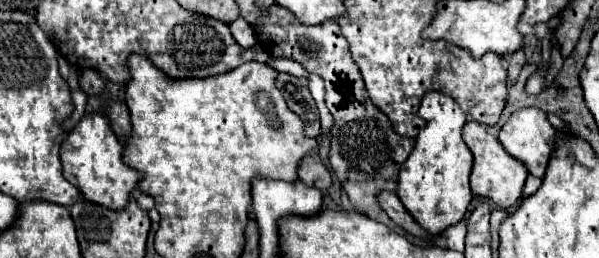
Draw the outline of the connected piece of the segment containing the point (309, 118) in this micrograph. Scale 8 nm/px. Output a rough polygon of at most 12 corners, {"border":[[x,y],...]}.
{"border":[[278,73],[276,87],[302,119],[304,135],[320,133],[308,79]]}

